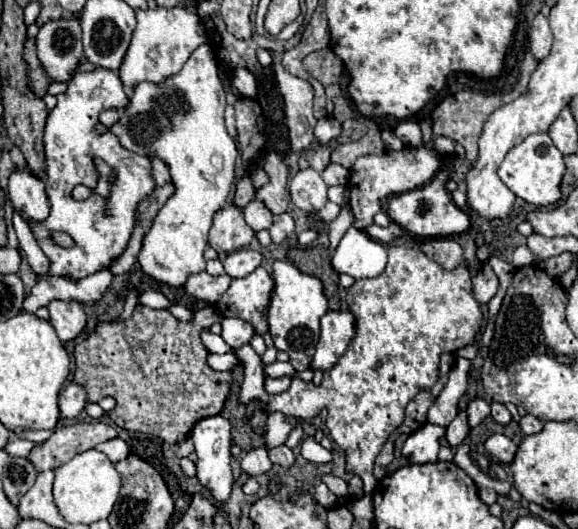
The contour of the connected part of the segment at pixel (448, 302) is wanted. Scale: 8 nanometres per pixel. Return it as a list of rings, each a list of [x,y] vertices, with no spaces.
[[[387,246],[389,262],[387,268],[375,278],[355,280],[355,284],[347,290],[349,310],[357,318],[357,334],[351,340],[347,352],[337,360],[337,364],[323,374],[319,388],[313,382],[305,382],[301,378],[293,378],[288,390],[282,394],[267,394],[261,360],[251,346],[243,346],[235,350],[237,358],[245,366],[245,380],[241,384],[241,400],[259,400],[263,410],[267,412],[283,412],[301,420],[311,420],[325,406],[328,411],[325,425],[331,438],[345,452],[345,470],[349,474],[357,474],[363,478],[365,492],[371,494],[375,490],[373,462],[387,442],[389,434],[401,426],[405,416],[407,402],[421,390],[431,390],[431,386],[439,378],[439,356],[443,352],[457,352],[459,348],[473,344],[473,338],[483,324],[481,306],[471,296],[471,272],[467,268],[445,270],[435,260],[427,258],[419,248],[411,246]]]

